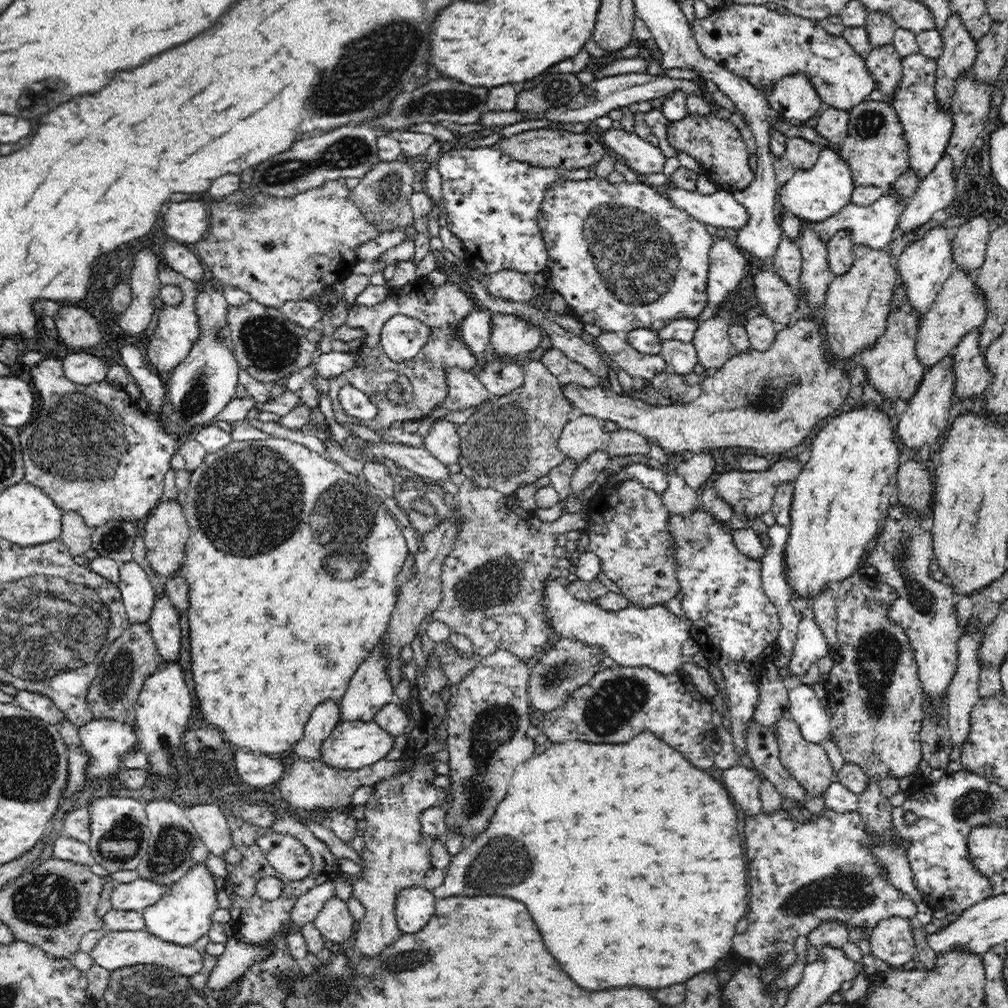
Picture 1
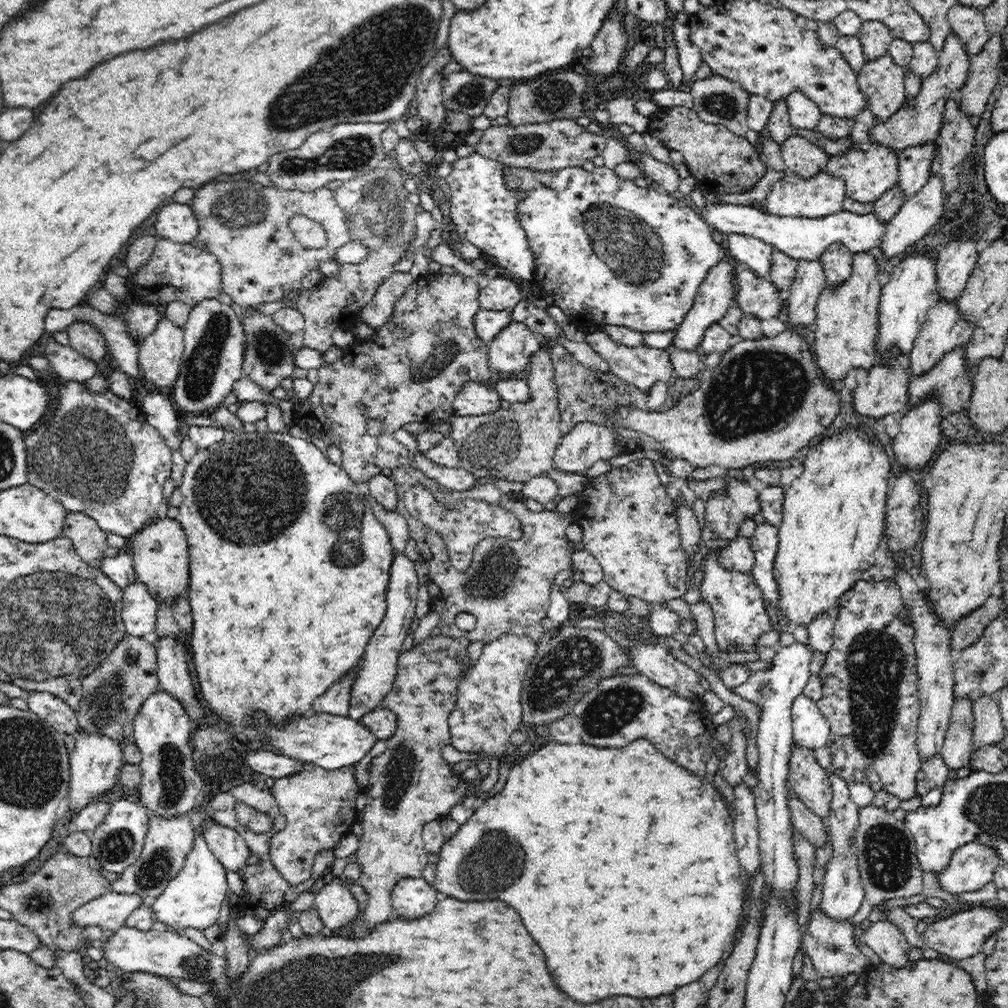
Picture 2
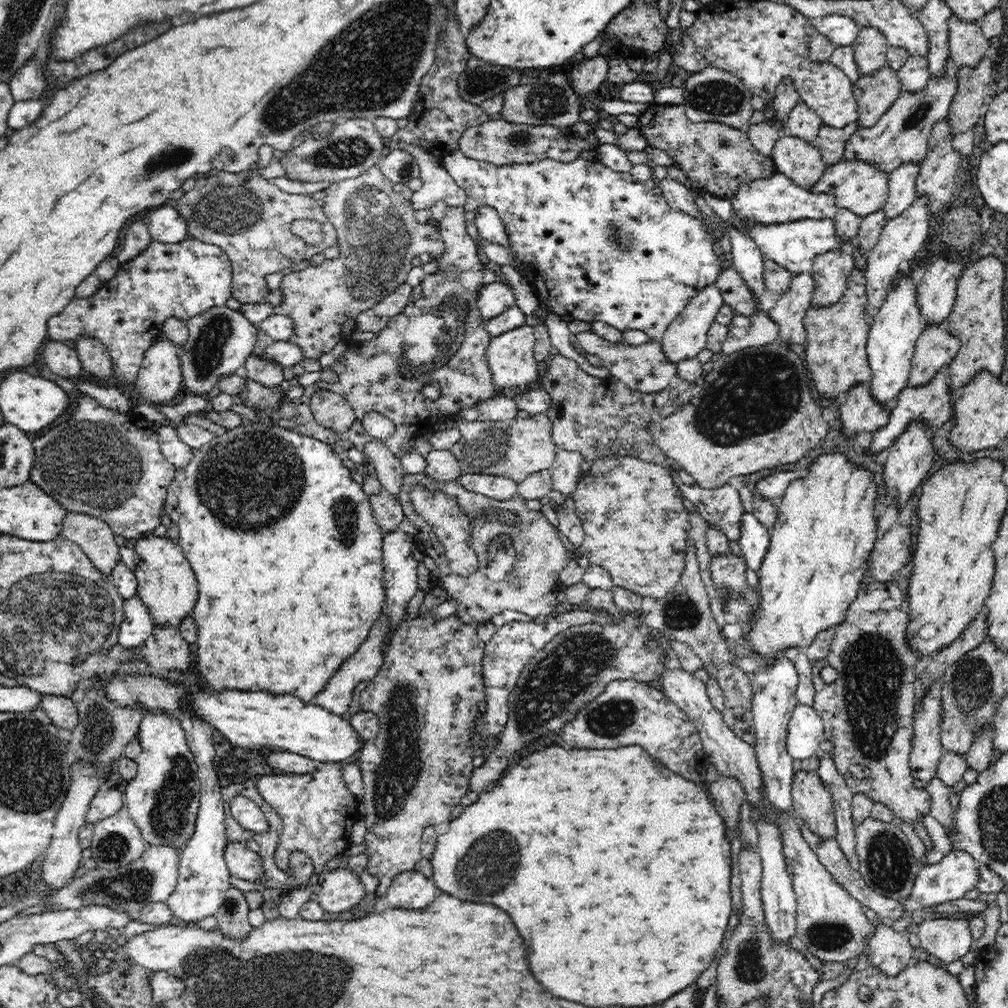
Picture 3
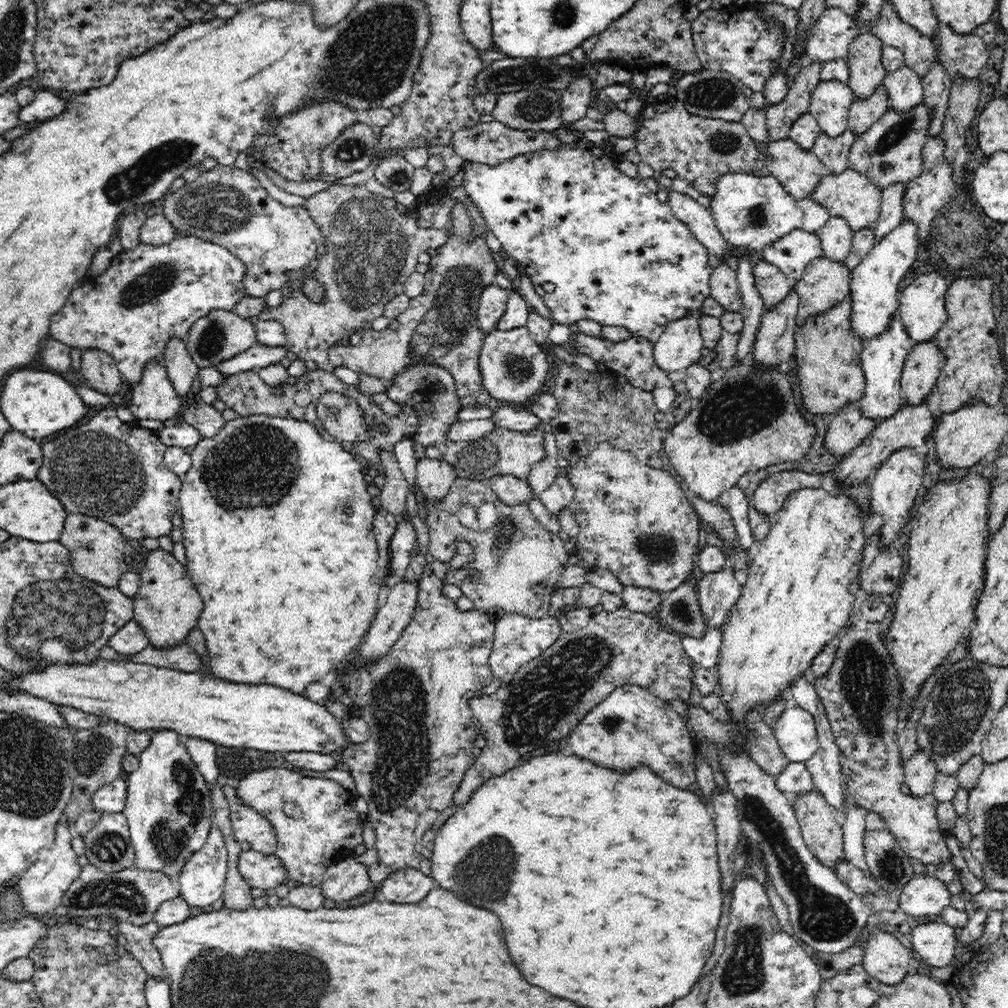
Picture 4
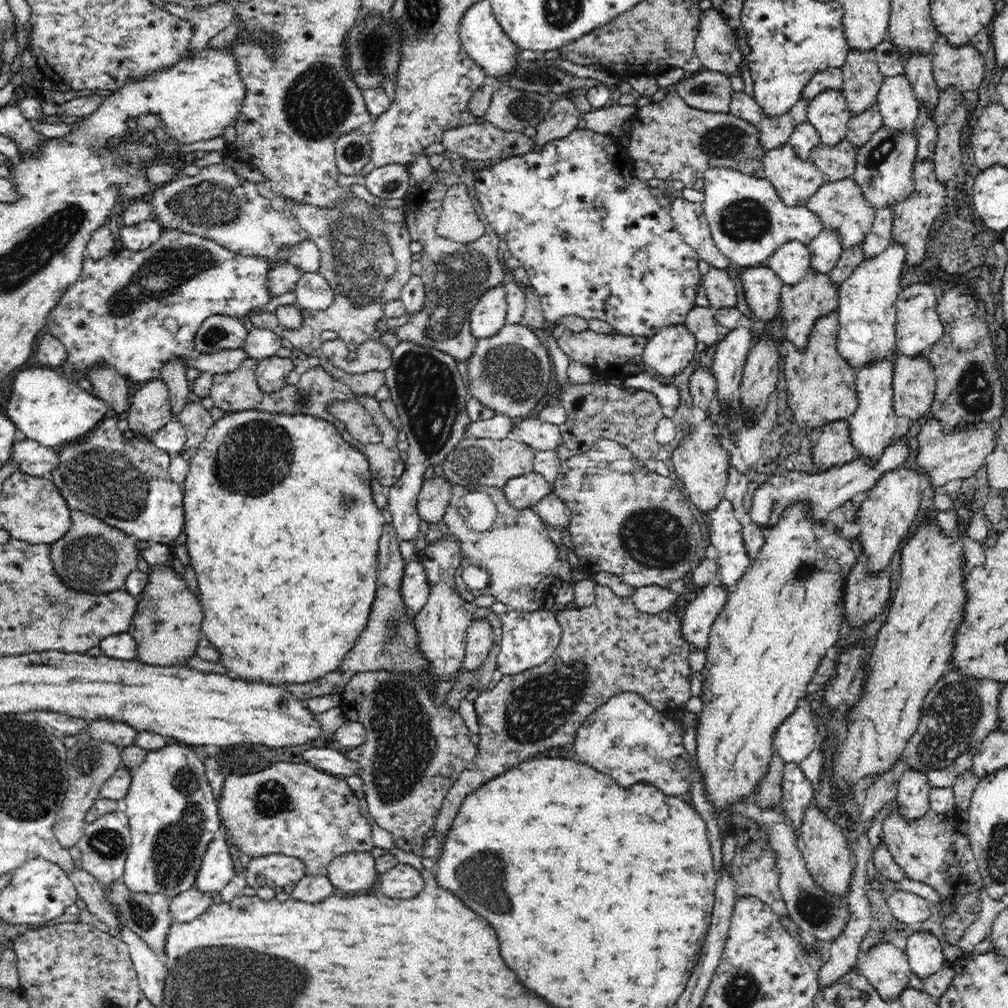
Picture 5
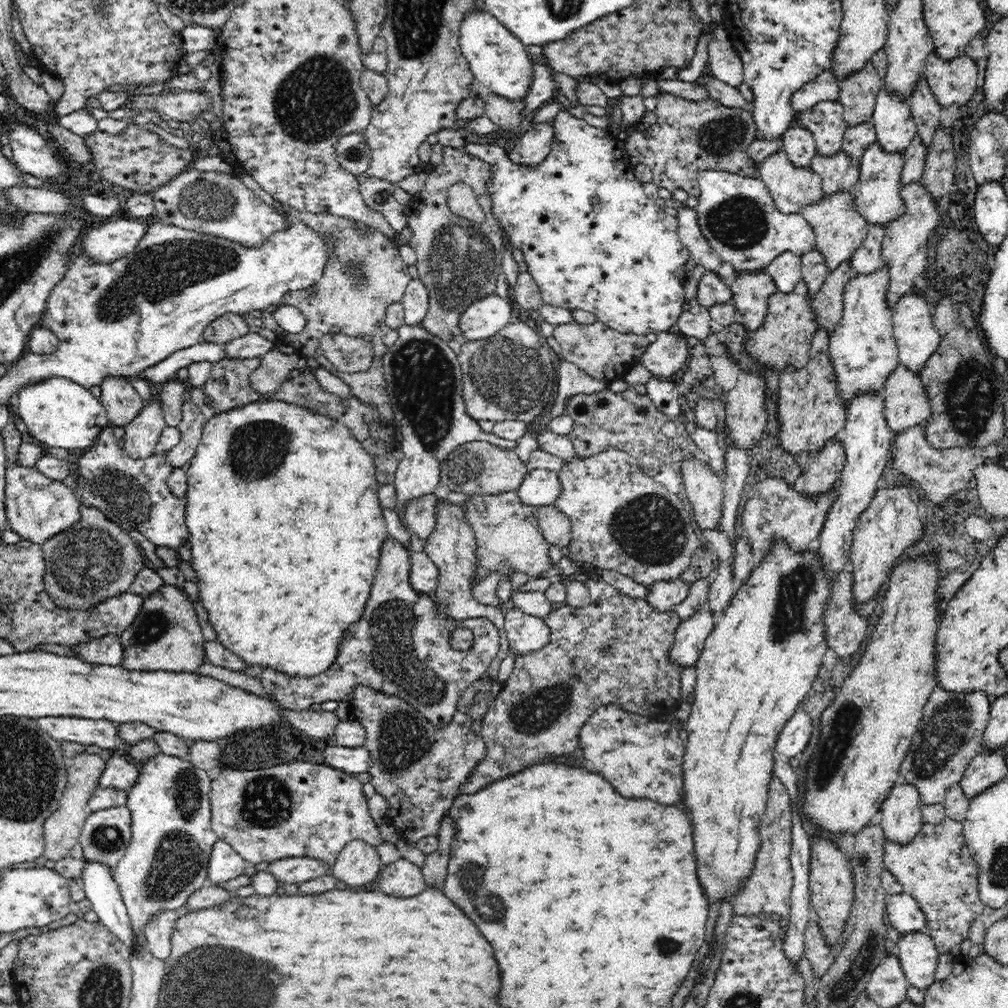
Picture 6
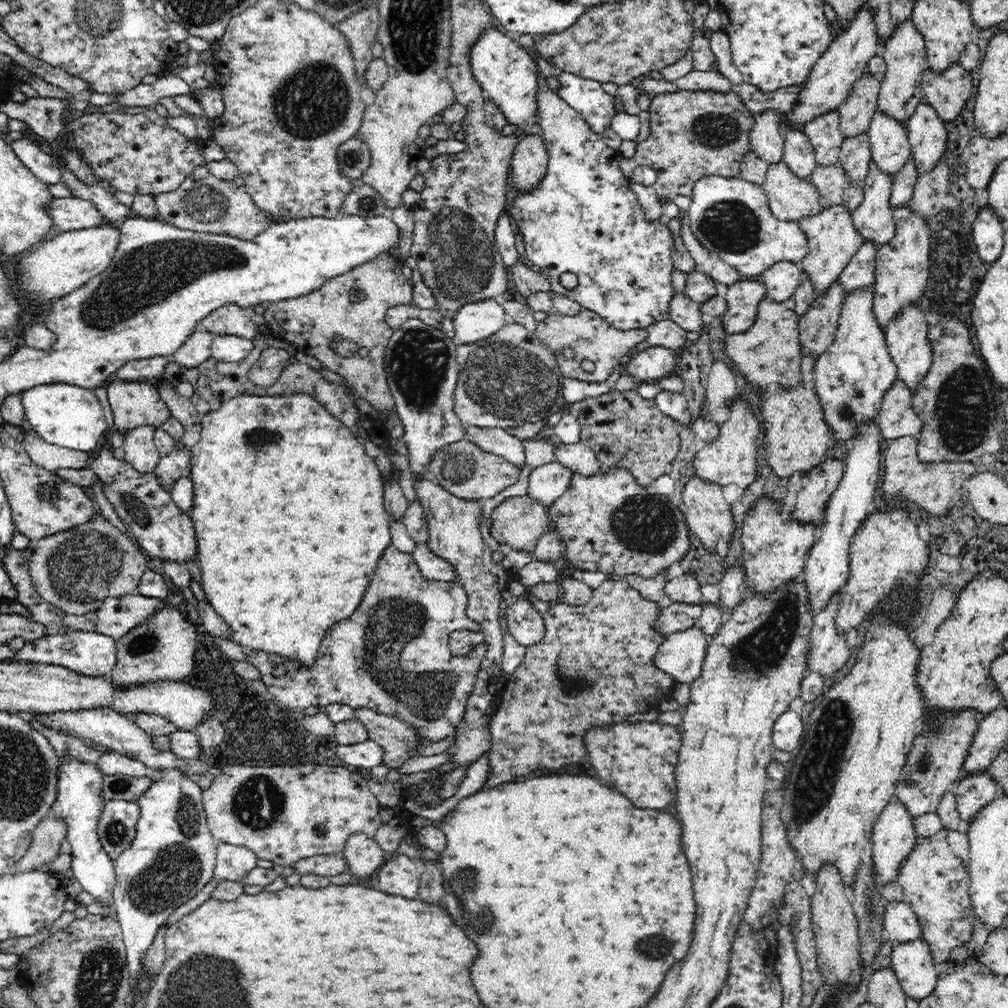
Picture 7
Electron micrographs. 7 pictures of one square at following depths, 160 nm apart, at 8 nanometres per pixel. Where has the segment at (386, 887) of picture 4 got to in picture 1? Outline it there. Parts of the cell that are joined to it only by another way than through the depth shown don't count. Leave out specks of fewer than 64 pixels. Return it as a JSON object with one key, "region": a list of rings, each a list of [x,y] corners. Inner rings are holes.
{"region":[[[423,885],[405,887],[397,895],[395,915],[401,933],[413,934],[428,922],[435,913],[436,898]]]}

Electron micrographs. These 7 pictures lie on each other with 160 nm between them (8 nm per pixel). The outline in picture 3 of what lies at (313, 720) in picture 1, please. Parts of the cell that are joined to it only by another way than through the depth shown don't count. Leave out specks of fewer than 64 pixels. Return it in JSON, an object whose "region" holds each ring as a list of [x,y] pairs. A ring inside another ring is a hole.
{"region":[[[384,606],[380,618],[378,618],[369,630],[368,638],[360,644],[360,648],[346,658],[344,664],[330,677],[330,680],[325,684],[324,690],[321,690],[312,703],[316,706],[324,707],[326,710],[332,711],[334,714],[342,715],[348,712],[350,704],[352,704],[352,696],[354,696],[355,686],[360,682],[368,682],[372,680],[384,660],[384,652],[392,638],[392,619],[388,615],[388,607]]]}

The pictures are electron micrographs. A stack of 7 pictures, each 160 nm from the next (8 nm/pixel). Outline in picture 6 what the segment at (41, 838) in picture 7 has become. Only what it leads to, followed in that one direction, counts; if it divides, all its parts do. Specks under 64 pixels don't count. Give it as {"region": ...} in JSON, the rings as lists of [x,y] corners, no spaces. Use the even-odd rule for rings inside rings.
{"region":[[[86,751],[76,754],[72,757],[71,765],[67,768],[67,786],[64,789],[60,802],[52,812],[52,816],[46,819],[42,824],[42,834],[44,834],[44,850],[41,856],[43,860],[60,860],[69,855],[71,848],[74,848],[79,842],[80,832],[88,812],[86,812],[86,804],[89,803],[90,796],[96,790],[96,784],[104,772],[106,766],[106,754],[101,752],[99,754],[86,753]]]}

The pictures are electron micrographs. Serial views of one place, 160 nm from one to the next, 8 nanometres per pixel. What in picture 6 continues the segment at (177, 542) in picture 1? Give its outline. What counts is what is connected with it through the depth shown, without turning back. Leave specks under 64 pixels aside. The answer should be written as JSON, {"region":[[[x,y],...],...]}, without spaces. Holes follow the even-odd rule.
{"region":[[[166,583],[163,585],[156,592],[144,596],[143,608],[139,610],[139,616],[120,635],[120,642],[124,647],[124,660],[121,665],[128,669],[129,672],[158,672],[163,670],[173,673],[196,673],[200,664],[206,660],[206,656],[204,650],[205,641],[196,617],[194,603],[182,589]]]}

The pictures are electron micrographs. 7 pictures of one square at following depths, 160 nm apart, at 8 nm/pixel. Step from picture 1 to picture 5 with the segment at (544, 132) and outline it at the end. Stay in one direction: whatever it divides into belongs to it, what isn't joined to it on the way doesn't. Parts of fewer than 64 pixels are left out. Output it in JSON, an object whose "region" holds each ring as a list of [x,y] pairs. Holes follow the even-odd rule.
{"region":[[[490,122],[483,124],[472,124],[458,126],[446,130],[442,134],[442,144],[450,152],[459,154],[463,158],[472,160],[504,160],[512,157],[522,156],[532,152],[534,139],[528,137],[522,131],[505,131],[496,128]]]}

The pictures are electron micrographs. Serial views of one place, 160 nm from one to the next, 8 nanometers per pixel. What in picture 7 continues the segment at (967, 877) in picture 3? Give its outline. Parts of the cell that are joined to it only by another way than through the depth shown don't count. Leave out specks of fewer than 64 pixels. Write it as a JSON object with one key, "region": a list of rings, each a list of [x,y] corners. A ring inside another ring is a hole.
{"region":[[[905,900],[889,902],[884,911],[884,930],[895,944],[907,944],[921,937],[920,921]]]}

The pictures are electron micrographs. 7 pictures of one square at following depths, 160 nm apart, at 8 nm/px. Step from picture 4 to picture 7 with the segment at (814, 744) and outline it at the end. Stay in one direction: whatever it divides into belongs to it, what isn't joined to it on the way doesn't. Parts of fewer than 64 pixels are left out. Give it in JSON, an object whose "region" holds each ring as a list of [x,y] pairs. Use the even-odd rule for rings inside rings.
{"region":[[[786,710],[784,714],[778,716],[774,722],[772,730],[773,748],[784,750],[784,752],[794,752],[796,746],[800,746],[804,737],[804,722],[801,716],[794,711]]]}

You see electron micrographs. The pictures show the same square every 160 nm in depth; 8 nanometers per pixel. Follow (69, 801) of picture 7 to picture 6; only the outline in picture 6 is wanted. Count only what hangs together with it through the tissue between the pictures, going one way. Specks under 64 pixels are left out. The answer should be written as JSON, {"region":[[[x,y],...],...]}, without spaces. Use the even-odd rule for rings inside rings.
{"region":[[[84,859],[80,878],[84,882],[85,896],[92,902],[99,922],[122,940],[126,947],[134,946],[134,937],[129,932],[128,911],[110,866],[98,859]]]}

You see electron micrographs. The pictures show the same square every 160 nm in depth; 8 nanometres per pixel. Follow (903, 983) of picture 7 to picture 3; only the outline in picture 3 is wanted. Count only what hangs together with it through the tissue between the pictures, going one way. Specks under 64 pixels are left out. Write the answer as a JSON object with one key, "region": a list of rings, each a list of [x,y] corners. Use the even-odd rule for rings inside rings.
{"region":[[[926,919],[917,926],[920,948],[926,949],[931,959],[949,964],[964,960],[975,940],[968,919]]]}

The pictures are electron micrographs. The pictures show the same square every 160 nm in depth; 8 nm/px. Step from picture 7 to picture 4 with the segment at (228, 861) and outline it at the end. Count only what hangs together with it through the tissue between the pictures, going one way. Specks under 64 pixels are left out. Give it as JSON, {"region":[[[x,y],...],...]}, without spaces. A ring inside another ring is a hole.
{"region":[[[216,823],[211,824],[210,833],[202,849],[183,866],[182,872],[177,877],[177,889],[181,896],[193,909],[206,911],[211,905],[223,898],[223,888],[227,886],[228,851],[222,831]]]}

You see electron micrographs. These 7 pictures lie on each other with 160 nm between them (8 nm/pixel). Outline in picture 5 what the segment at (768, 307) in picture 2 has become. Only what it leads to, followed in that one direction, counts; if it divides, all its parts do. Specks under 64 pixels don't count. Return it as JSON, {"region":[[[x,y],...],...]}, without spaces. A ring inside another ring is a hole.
{"region":[[[711,267],[703,275],[703,287],[714,309],[736,307],[736,288],[726,269]]]}

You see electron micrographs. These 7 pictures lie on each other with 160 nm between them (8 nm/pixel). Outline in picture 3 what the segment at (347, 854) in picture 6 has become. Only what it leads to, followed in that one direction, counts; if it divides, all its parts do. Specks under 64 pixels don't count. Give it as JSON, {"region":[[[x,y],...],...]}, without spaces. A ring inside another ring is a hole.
{"region":[[[348,866],[326,871],[320,879],[317,901],[324,911],[340,914],[356,904],[366,895],[360,877]]]}

